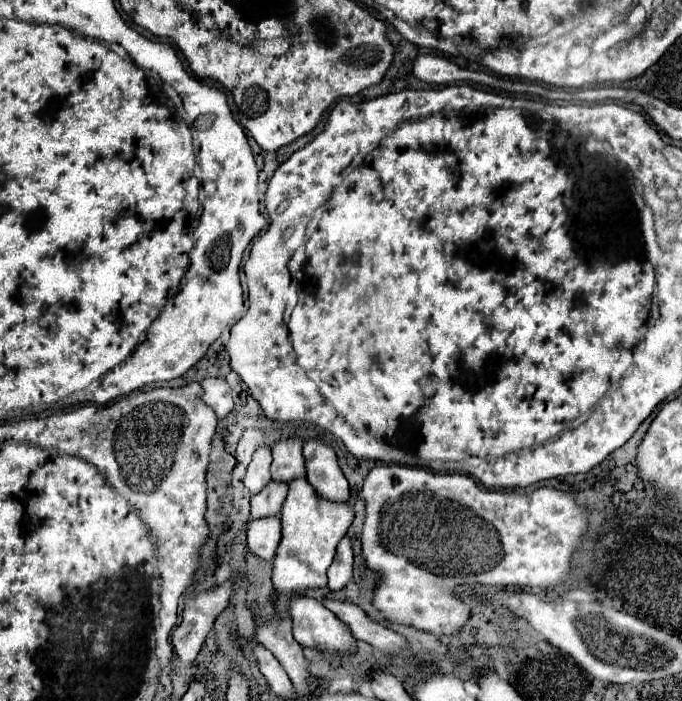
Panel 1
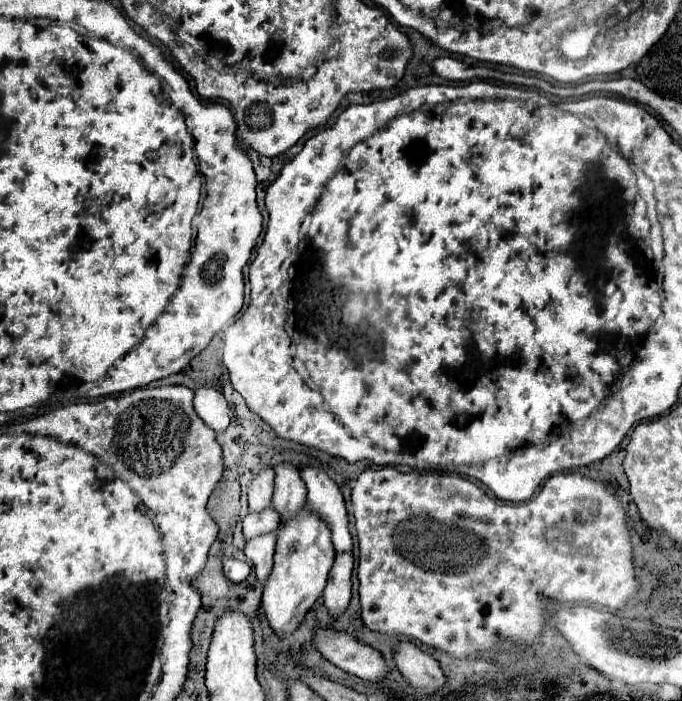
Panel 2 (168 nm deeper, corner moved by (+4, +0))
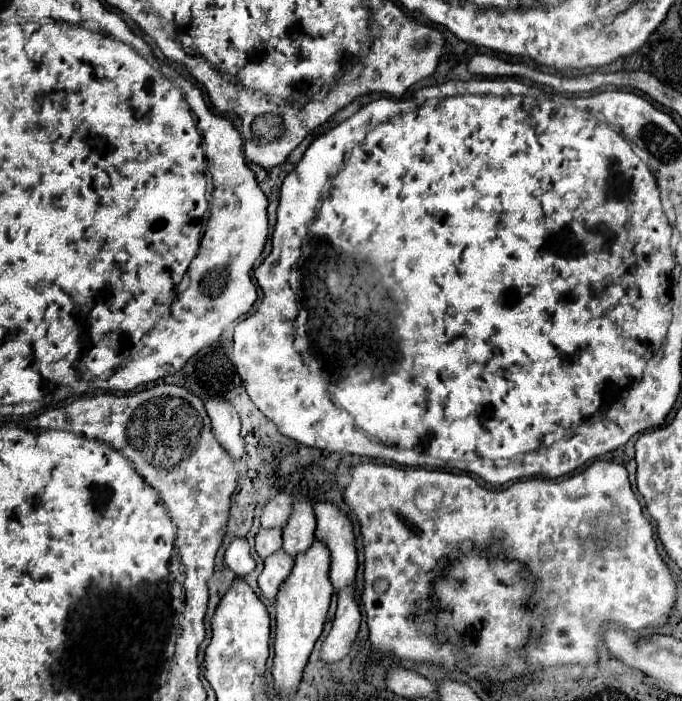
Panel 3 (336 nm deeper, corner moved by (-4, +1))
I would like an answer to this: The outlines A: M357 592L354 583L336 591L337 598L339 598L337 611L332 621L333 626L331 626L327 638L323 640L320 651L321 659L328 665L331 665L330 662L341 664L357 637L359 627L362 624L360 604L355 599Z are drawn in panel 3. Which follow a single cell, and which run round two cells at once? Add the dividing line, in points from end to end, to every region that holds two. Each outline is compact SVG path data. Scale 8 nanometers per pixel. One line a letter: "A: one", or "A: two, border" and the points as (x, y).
A: one

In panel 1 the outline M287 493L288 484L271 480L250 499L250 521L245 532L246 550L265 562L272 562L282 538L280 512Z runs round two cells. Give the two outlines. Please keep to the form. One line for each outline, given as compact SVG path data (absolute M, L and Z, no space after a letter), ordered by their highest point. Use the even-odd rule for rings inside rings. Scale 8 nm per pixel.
M269 481L259 493L252 494L250 520L261 517L280 516L282 505L288 493L288 484Z
M280 516L252 519L246 530L246 550L265 562L272 562L282 538Z

